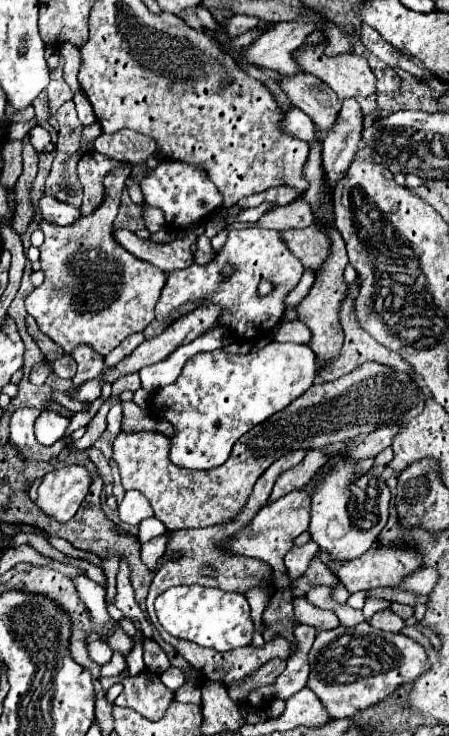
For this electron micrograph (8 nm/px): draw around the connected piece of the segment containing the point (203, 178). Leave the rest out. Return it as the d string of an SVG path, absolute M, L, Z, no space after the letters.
M162 160L142 182L140 182L142 194L146 198L146 204L152 208L160 208L164 212L166 224L174 230L184 230L188 224L208 216L216 208L222 206L222 194L212 186L208 174L200 168L182 166L182 162L170 162Z

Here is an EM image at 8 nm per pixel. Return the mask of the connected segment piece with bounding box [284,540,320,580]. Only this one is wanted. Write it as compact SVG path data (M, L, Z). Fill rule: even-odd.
M310 540L308 544L304 544L304 546L300 546L300 548L294 546L294 548L286 554L284 564L286 564L286 568L290 570L290 578L292 578L292 580L298 578L300 574L304 574L306 566L308 566L308 562L310 562L310 556L314 556L316 550L320 550L318 544L316 544L314 540Z

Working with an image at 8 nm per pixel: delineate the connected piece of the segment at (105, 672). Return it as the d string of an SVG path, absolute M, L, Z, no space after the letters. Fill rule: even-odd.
M116 652L116 654L114 654L114 658L112 658L106 666L102 666L102 668L100 668L100 674L102 674L102 676L118 676L118 674L124 670L124 666L126 666L124 656Z

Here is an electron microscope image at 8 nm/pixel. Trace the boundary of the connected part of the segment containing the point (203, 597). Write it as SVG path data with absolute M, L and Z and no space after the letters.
M176 586L162 592L156 598L156 614L160 624L176 638L192 640L200 646L228 652L240 646L248 646L254 634L254 622L250 618L250 606L246 596L234 592L222 592L206 586Z

